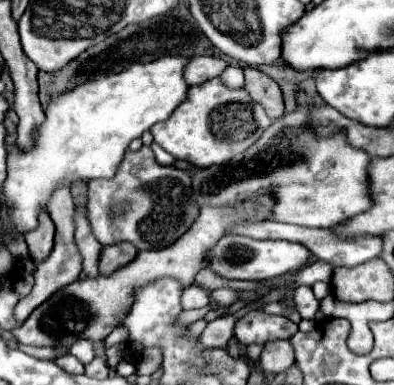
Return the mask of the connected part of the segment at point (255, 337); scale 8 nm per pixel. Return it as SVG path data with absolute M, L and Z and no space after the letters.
M248 311L236 321L234 337L240 345L248 347L252 343L266 345L276 339L290 339L298 331L298 325L282 315L266 315L262 311Z

